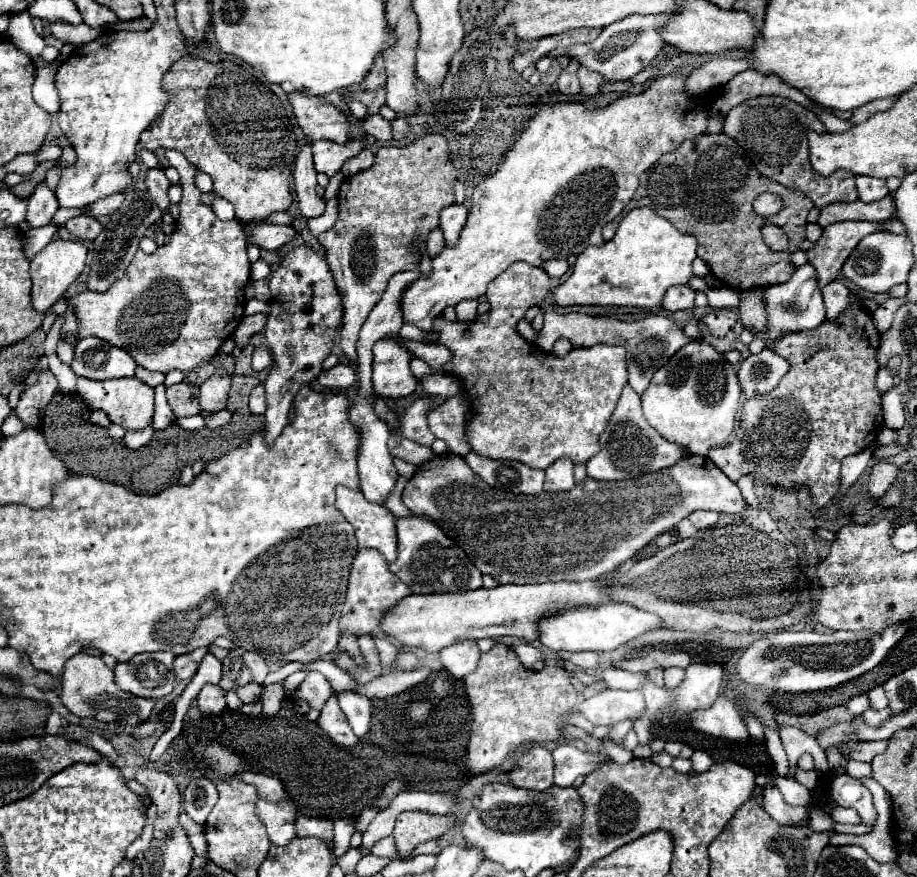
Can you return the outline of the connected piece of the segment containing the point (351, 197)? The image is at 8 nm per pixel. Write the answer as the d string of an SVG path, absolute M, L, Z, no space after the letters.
M427 134L415 138L407 146L381 146L375 154L375 164L353 176L345 178L339 190L339 220L327 232L323 232L317 240L325 248L325 258L329 268L333 270L337 290L343 302L343 326L341 326L341 348L345 356L355 362L357 350L355 342L359 338L359 330L367 320L373 306L379 302L381 294L387 288L389 278L395 272L403 272L409 268L417 268L421 260L419 240L427 240L429 232L439 226L439 212L451 204L455 204L453 182L457 178L457 168L453 164L449 152L449 140L443 134Z

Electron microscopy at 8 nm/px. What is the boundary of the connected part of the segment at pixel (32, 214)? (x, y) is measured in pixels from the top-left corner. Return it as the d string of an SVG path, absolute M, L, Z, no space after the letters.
M39 182L35 192L29 196L29 208L27 208L27 222L33 226L33 228L39 228L39 226L47 226L57 210L57 198L55 198L55 192L45 184L45 182Z

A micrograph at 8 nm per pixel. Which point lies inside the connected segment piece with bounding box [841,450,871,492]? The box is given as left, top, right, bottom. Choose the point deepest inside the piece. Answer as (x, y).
(852, 466)

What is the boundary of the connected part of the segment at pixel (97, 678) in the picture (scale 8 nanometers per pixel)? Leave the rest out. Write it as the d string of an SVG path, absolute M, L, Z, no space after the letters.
M79 652L67 660L63 668L61 700L73 714L81 718L97 718L103 722L125 720L131 726L145 722L151 716L151 710L155 706L155 700L149 700L149 698L145 700L145 698L137 698L133 694L123 692L115 684L111 668L107 668L99 656L91 656L87 652Z

